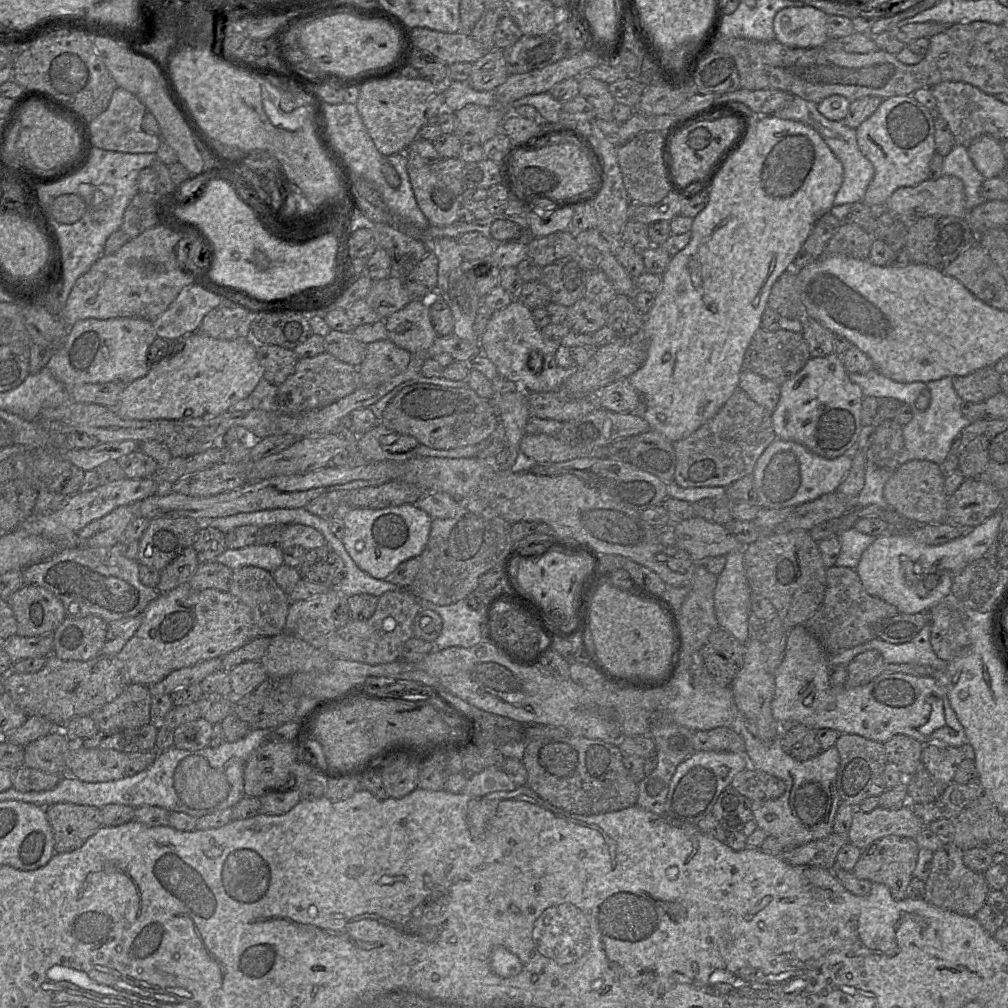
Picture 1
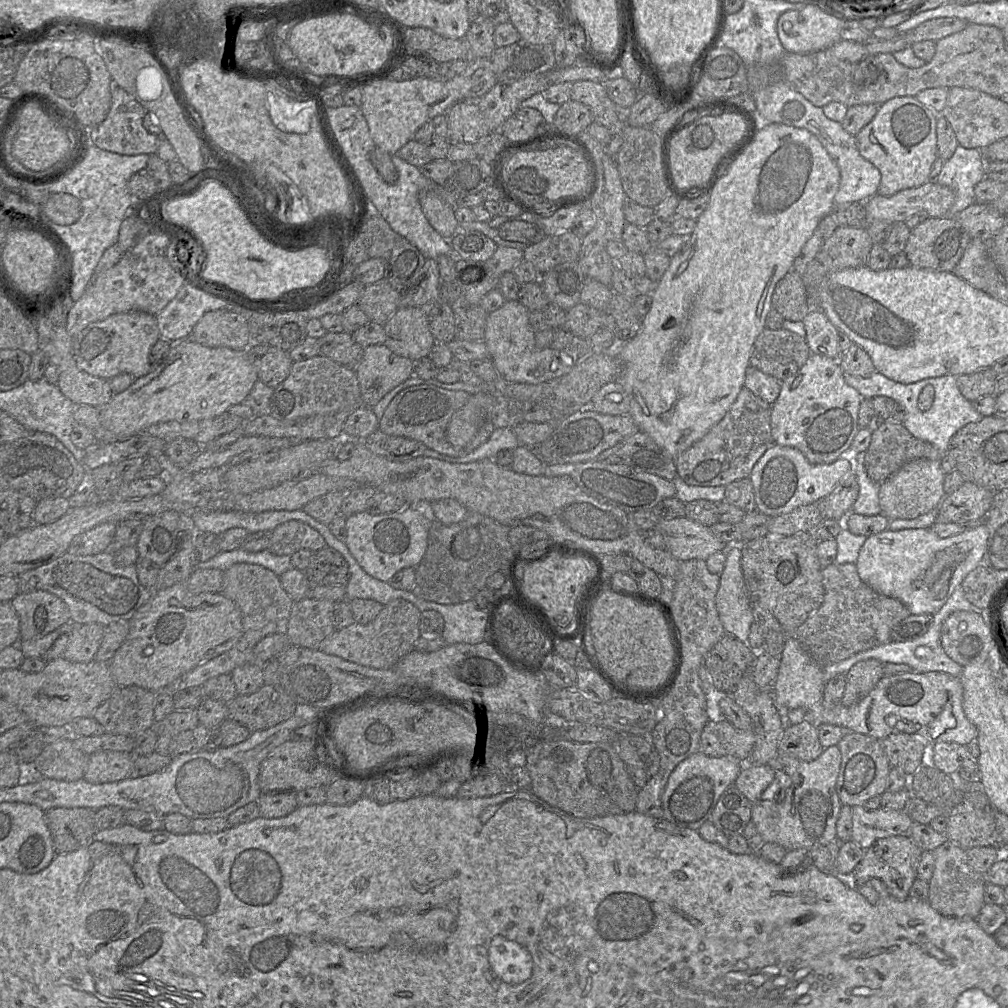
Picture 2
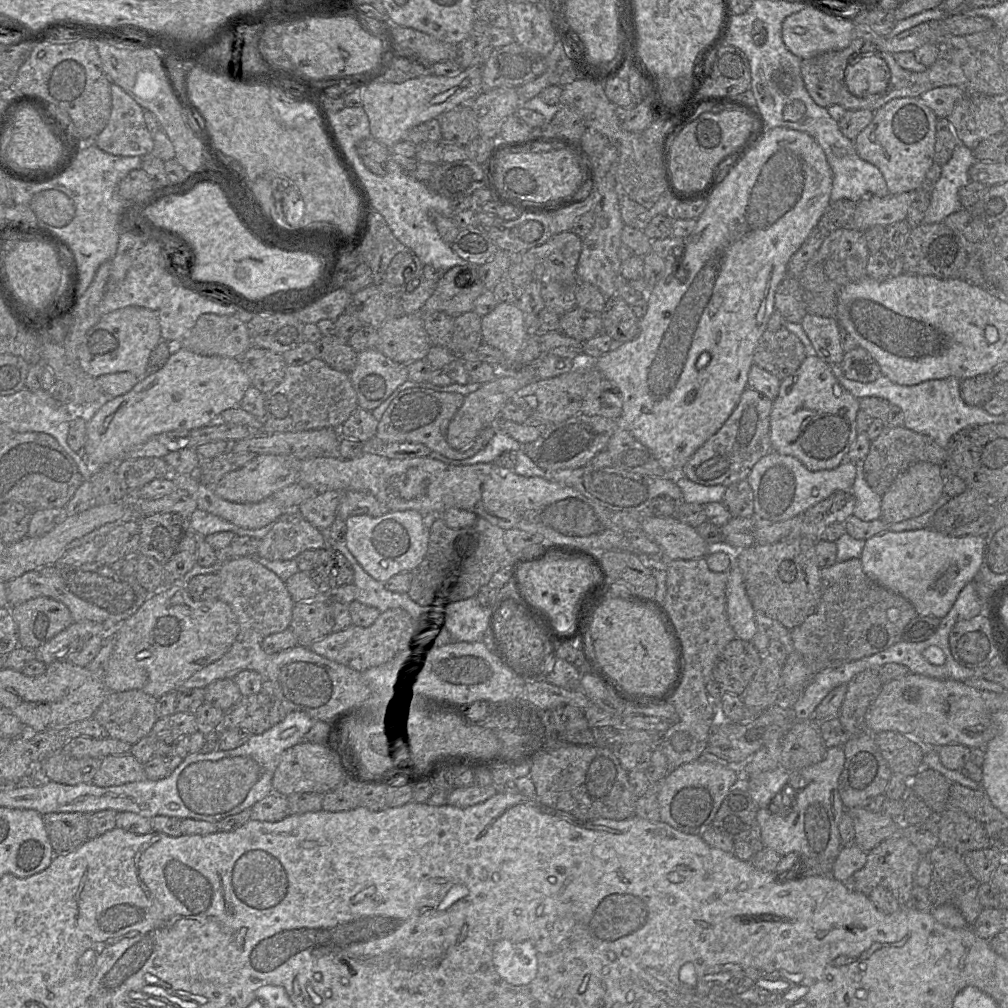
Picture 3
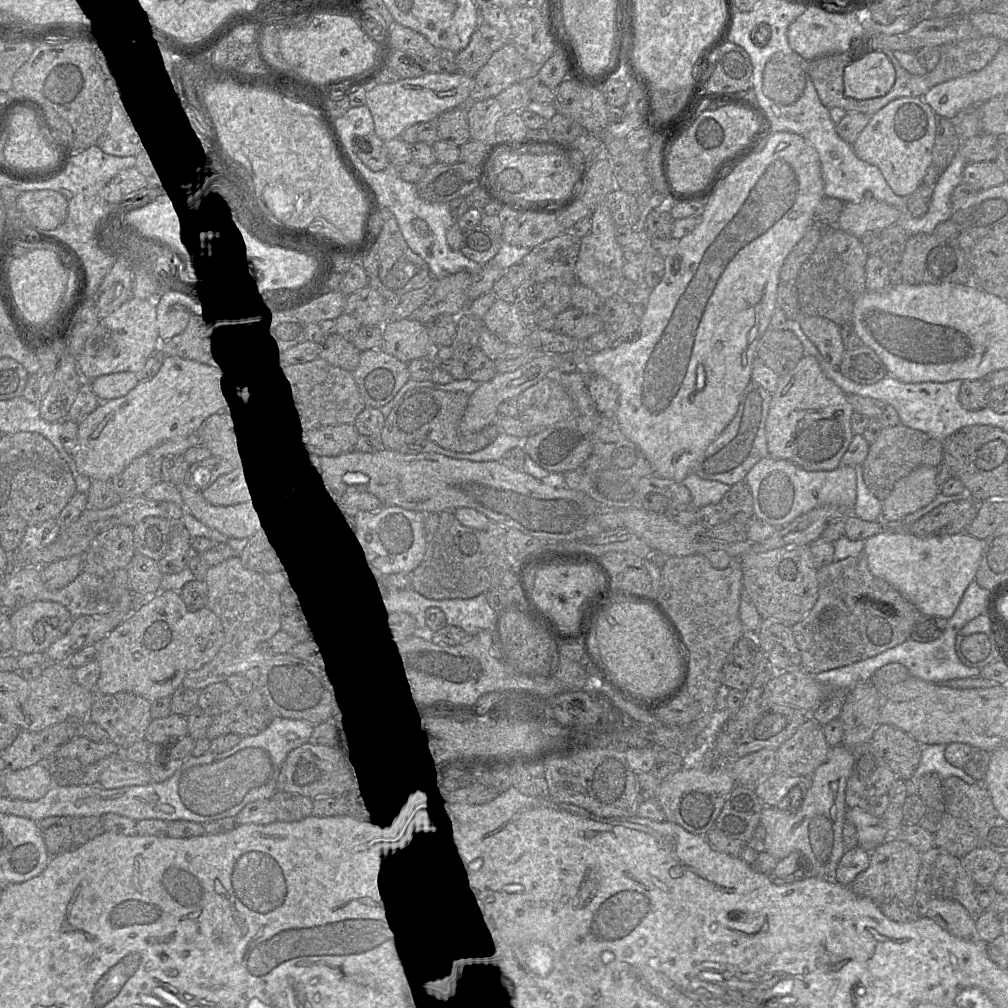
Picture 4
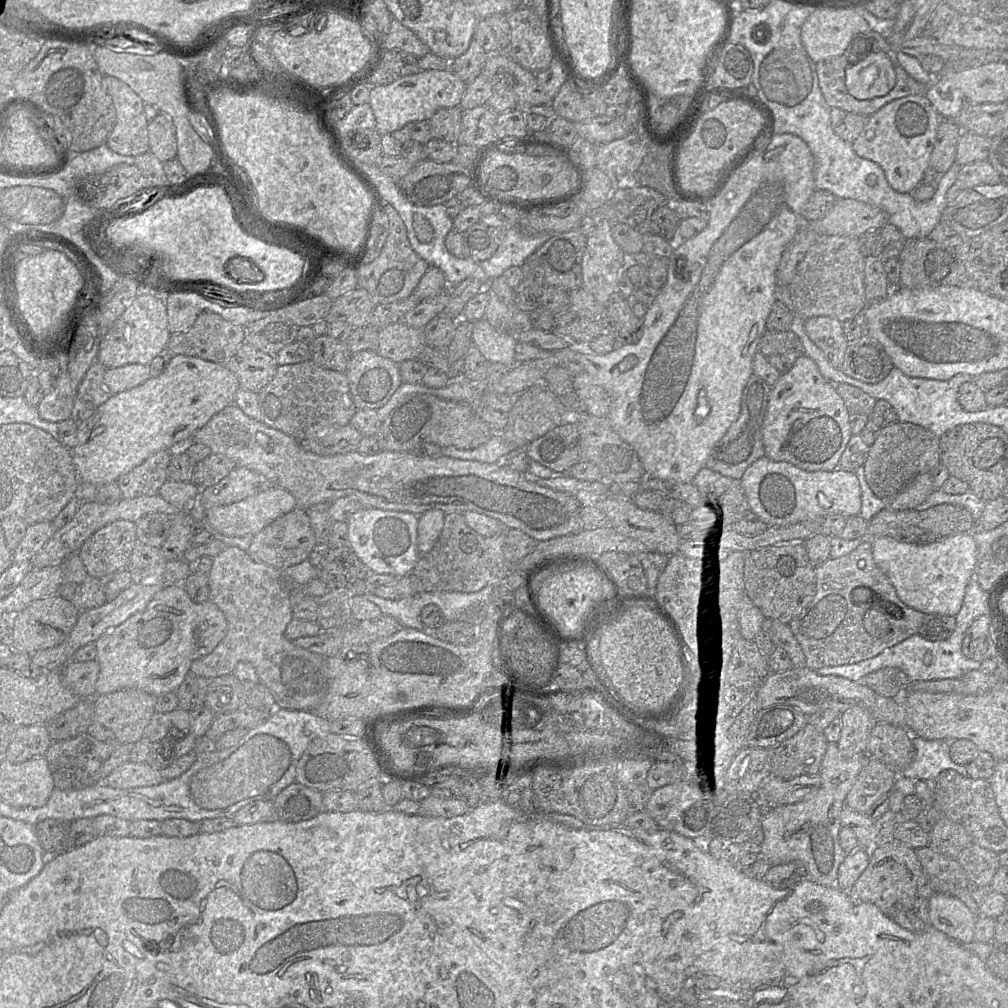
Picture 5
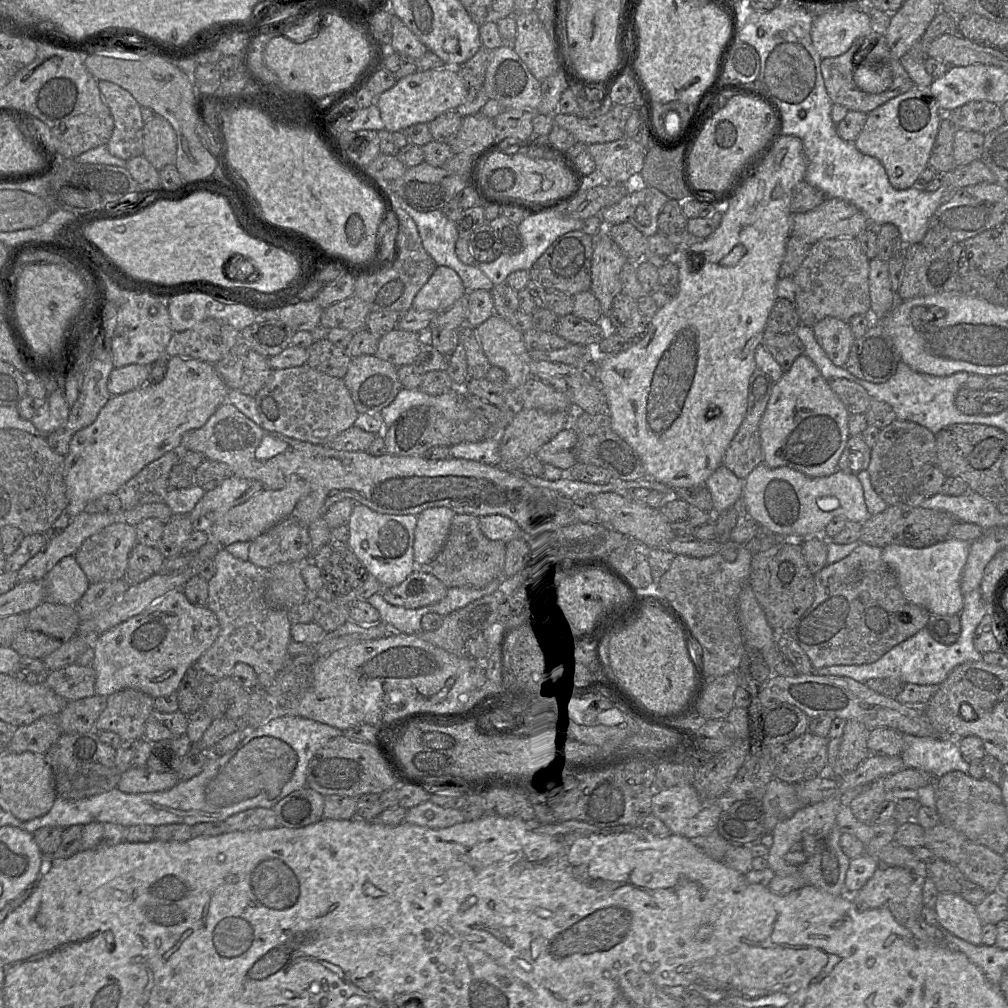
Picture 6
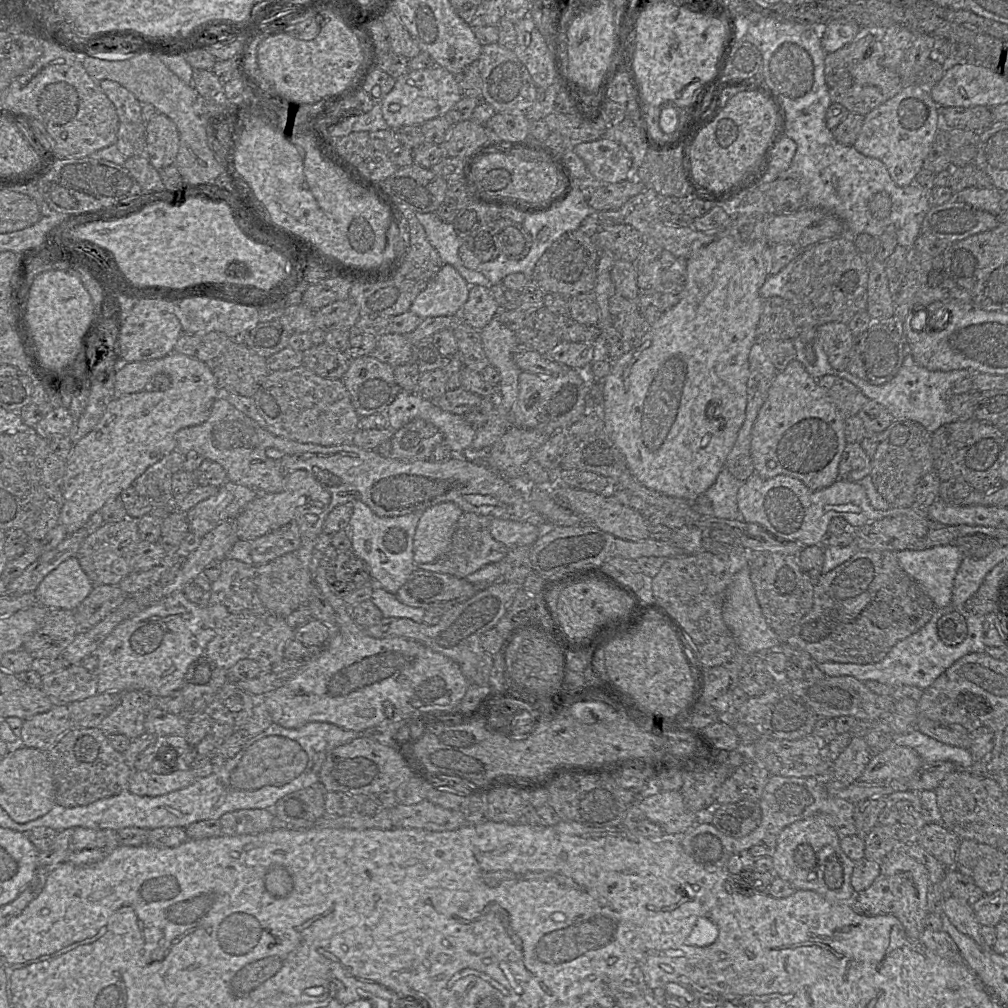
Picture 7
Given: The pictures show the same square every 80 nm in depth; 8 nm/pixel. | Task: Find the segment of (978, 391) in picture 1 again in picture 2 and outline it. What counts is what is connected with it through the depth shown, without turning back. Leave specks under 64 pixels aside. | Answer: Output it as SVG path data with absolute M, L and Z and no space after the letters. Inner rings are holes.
M990 367L957 377L957 386L965 399L974 402L985 396L996 396L996 383L1000 376Z

